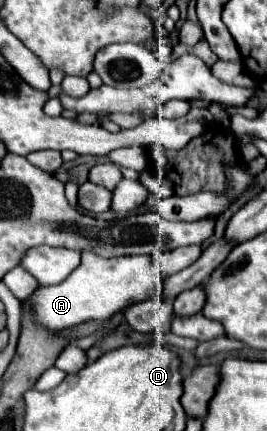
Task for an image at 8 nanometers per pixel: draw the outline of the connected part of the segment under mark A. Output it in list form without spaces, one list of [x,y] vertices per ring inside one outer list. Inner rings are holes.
[[[83,253],[81,265],[59,285],[39,287],[29,299],[33,299],[33,309],[37,319],[47,329],[67,329],[87,321],[107,321],[113,313],[131,307],[143,299],[157,299],[163,287],[165,275],[155,269],[151,255],[129,255],[103,259],[93,253]]]

